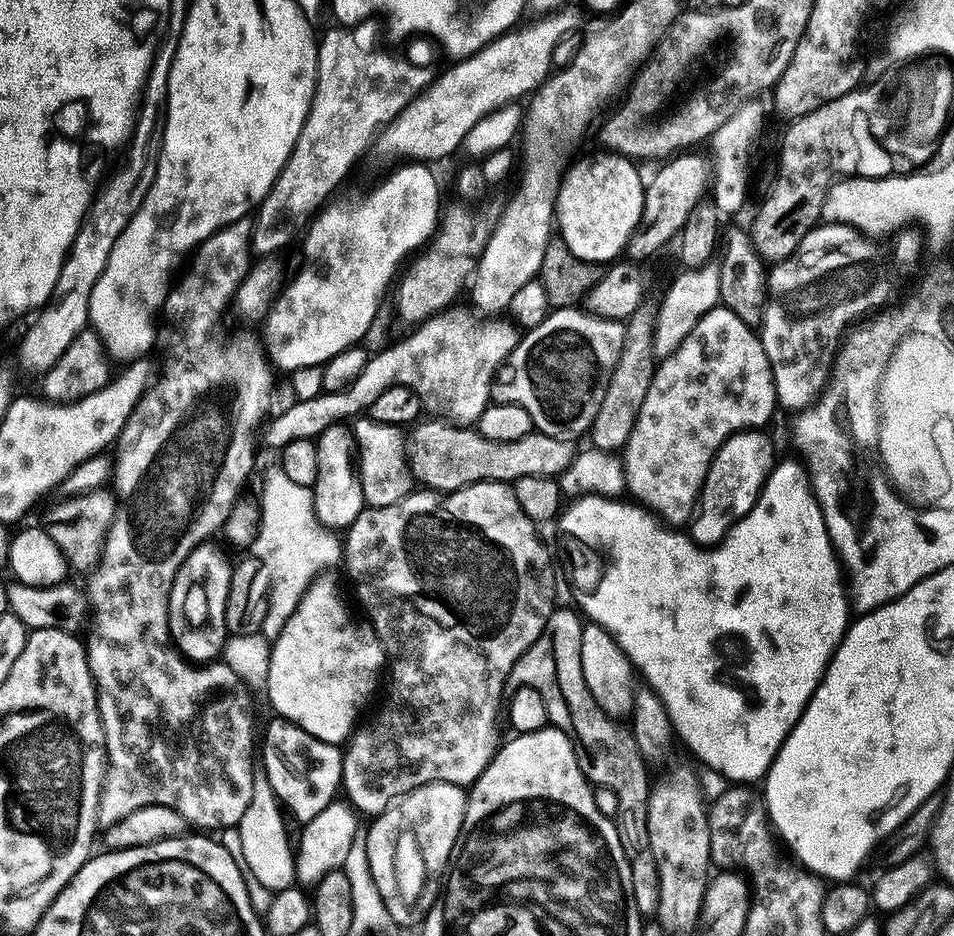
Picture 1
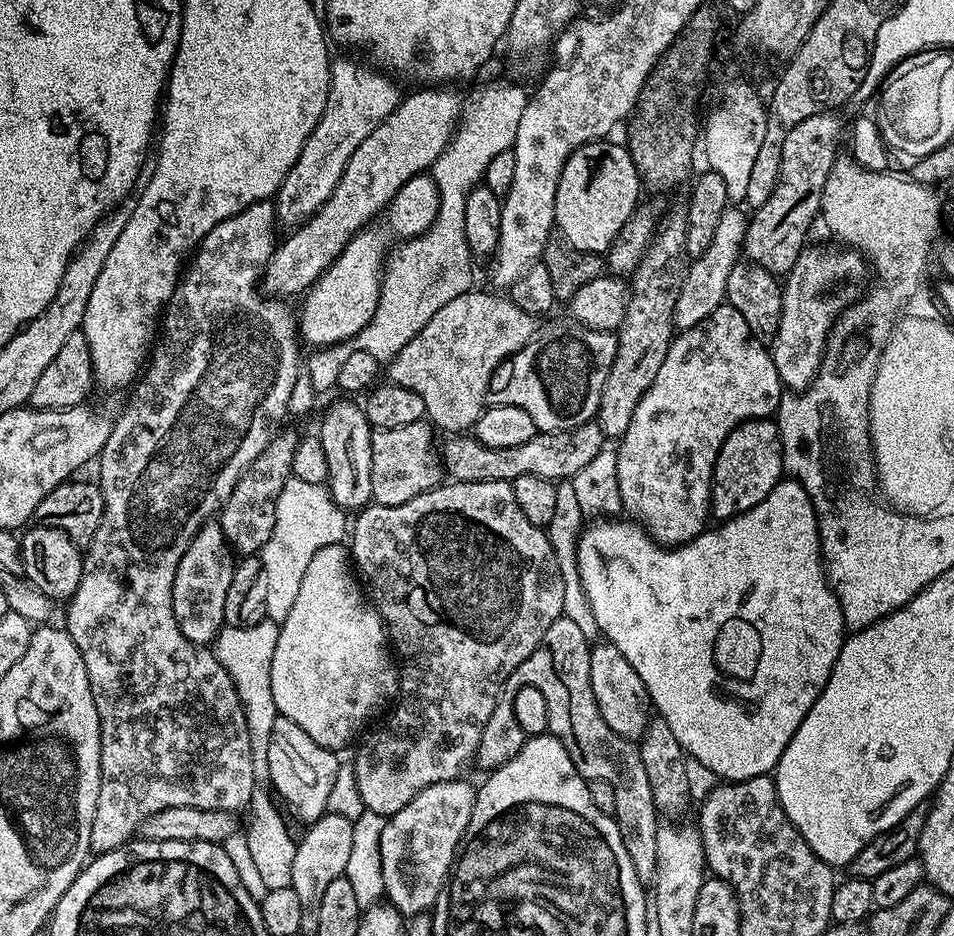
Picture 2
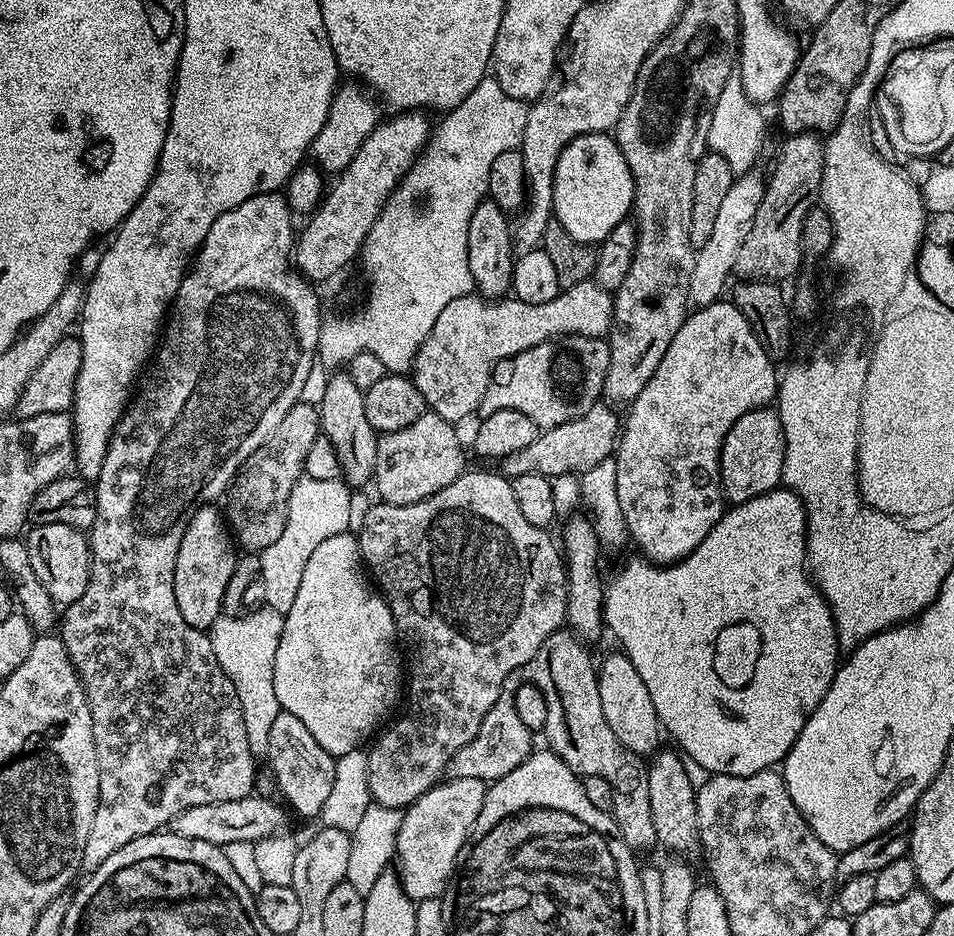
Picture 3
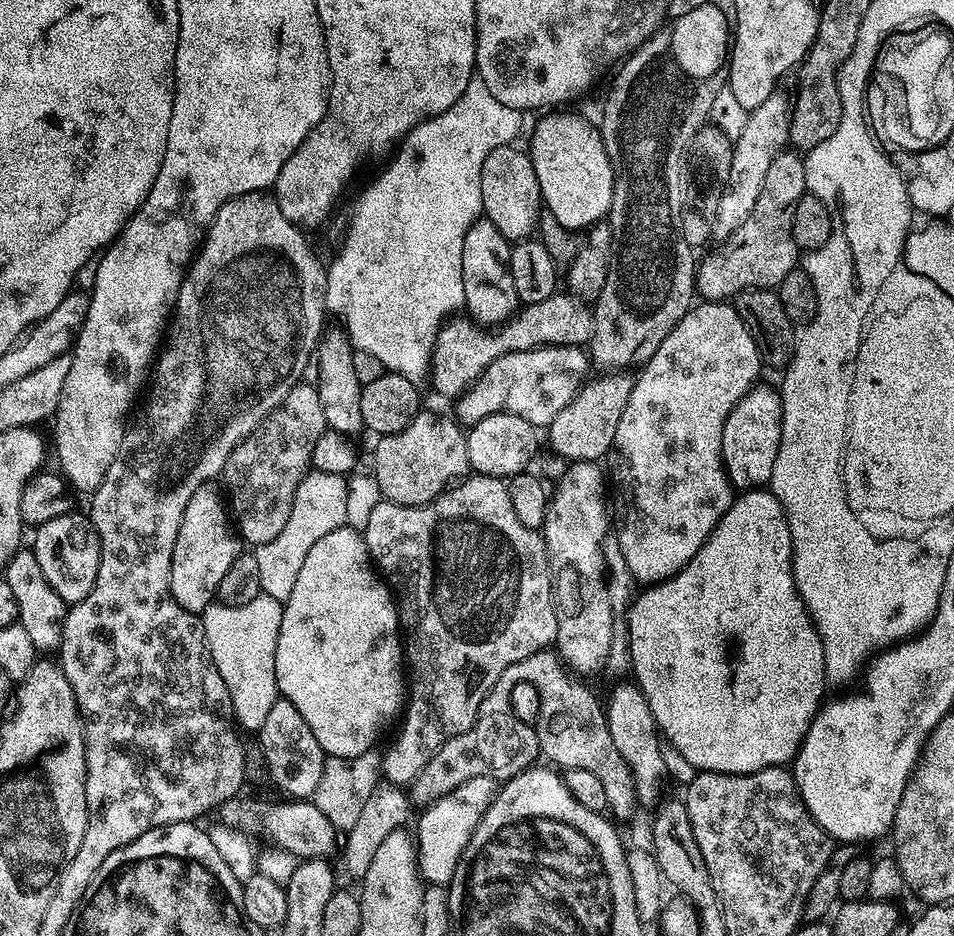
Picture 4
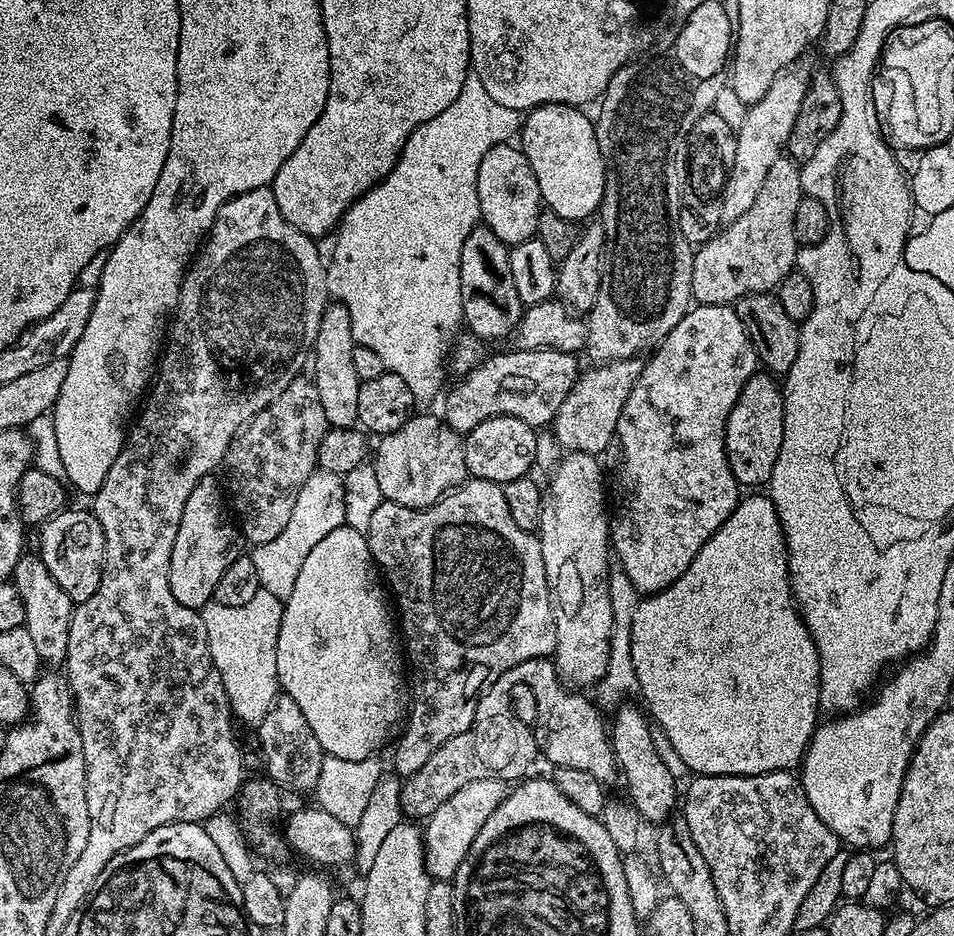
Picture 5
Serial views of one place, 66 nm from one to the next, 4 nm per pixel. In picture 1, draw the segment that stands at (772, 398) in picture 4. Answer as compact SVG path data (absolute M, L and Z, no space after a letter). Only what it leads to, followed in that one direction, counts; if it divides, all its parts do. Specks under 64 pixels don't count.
M745 430L735 432L730 439L718 450L716 457L710 462L710 470L704 479L704 485L700 491L698 507L690 521L690 535L701 546L715 546L723 540L724 535L735 526L744 515L758 502L760 492L768 475L778 463L776 448L772 440L764 430Z

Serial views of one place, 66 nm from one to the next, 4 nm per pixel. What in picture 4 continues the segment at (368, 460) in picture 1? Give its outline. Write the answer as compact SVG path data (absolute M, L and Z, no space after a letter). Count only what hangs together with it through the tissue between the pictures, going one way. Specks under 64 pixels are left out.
M421 410L410 426L375 441L376 453L372 456L372 464L376 467L374 477L385 501L406 506L425 504L453 482L469 475L470 454L466 454L465 429L451 415L448 416Z

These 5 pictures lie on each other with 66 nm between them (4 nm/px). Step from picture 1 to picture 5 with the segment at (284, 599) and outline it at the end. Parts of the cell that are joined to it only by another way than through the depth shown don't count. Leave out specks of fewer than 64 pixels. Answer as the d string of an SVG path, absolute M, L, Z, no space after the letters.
M317 470L302 482L302 490L298 490L298 498L294 498L294 511L283 528L270 542L262 542L251 549L250 555L254 567L258 569L258 582L270 594L286 598L290 590L294 590L294 581L298 579L298 570L302 570L302 562L310 555L310 550L330 534L330 530L345 527L346 498L344 497L345 477Z

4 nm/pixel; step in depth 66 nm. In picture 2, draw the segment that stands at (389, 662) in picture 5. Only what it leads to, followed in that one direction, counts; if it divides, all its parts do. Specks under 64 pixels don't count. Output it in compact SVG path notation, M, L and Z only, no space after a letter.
M343 543L318 550L310 558L306 574L302 574L298 598L294 598L294 607L280 624L278 646L274 646L274 662L270 666L270 690L274 690L274 706L279 715L297 723L319 746L331 750L346 747L363 730L364 723L400 692L400 673L390 651L384 619L366 599L361 581L354 575L349 549Z

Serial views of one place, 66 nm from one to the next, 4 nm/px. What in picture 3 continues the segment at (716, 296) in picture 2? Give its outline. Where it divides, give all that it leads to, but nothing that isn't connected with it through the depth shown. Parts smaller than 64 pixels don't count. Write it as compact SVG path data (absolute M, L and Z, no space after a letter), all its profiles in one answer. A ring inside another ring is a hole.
M756 170L741 172L735 177L730 190L726 193L726 198L719 204L710 238L701 248L695 249L694 270L690 274L688 291L689 305L705 308L707 304L714 304L725 295L729 287L728 275L730 277L733 275L738 250L742 250L742 242L746 242L746 234L754 222L754 214L758 214L765 183L765 177L763 175L760 177ZM724 287L726 287L725 292Z

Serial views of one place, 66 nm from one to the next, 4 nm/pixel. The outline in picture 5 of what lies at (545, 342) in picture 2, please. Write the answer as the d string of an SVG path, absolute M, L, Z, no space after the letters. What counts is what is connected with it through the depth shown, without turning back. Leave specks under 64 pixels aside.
M549 348L511 351L500 352L497 356L489 355L481 360L475 368L463 373L457 379L460 381L452 389L450 389L451 387L447 389L449 392L448 397L446 397L447 392L443 397L445 400L442 416L455 432L467 434L470 430L474 430L474 426L482 426L482 422L499 416L513 416L533 426L551 425L555 421L562 402L566 402L566 394L570 394L576 381L578 375L577 357L571 352L555 352Z

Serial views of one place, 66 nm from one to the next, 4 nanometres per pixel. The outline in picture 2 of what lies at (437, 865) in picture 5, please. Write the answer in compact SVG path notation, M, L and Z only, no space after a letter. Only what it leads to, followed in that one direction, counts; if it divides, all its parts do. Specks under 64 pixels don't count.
M464 778L447 780L441 784L432 784L426 790L422 790L402 810L398 810L384 821L382 830L382 842L380 853L382 854L382 878L384 879L384 891L387 899L402 914L420 914L433 907L431 896L441 895L442 880L440 884L440 872L436 868L427 868L420 864L423 860L436 860L440 852L455 853L460 847L460 840L464 836L466 826L470 822L470 814L474 810L476 801L476 788L468 785Z

